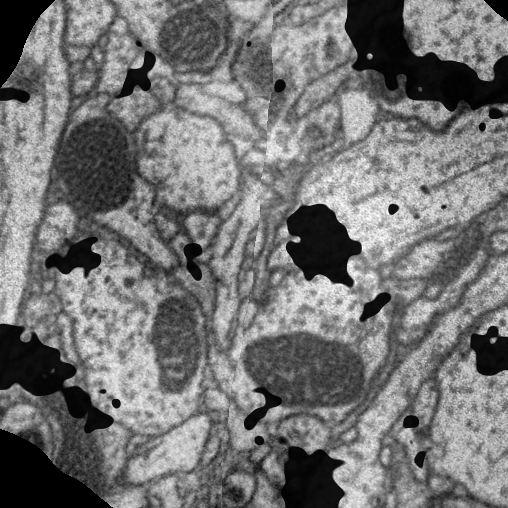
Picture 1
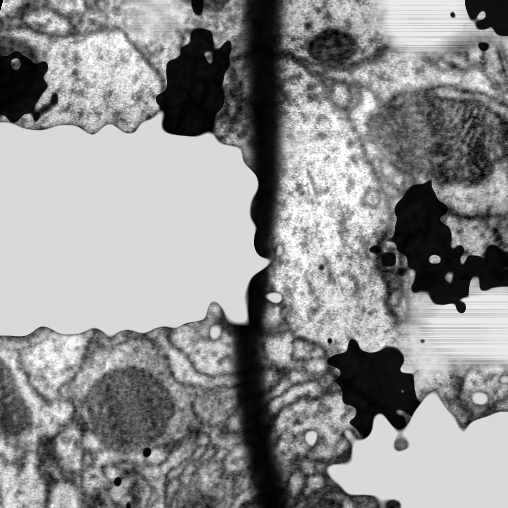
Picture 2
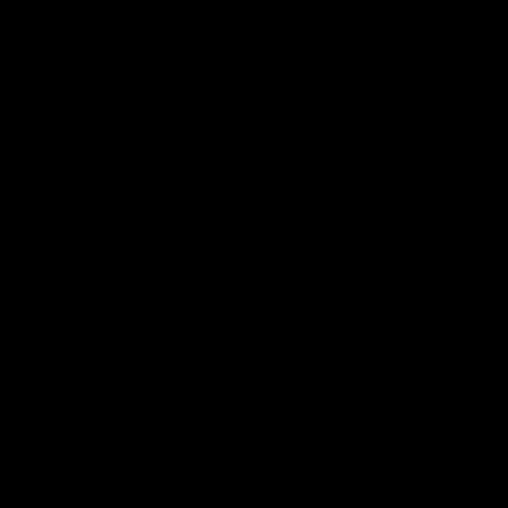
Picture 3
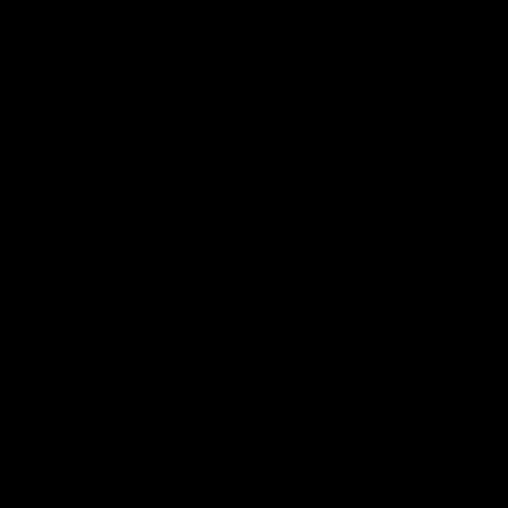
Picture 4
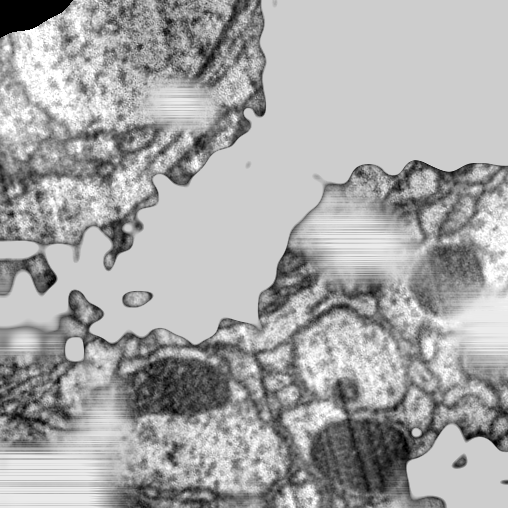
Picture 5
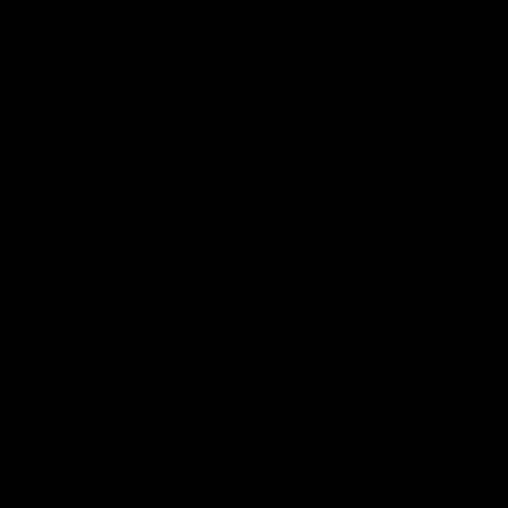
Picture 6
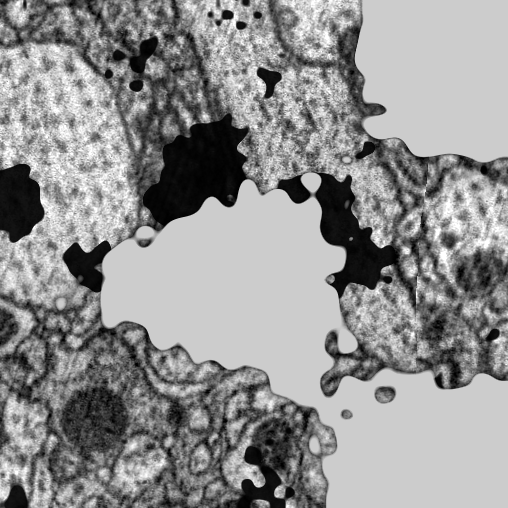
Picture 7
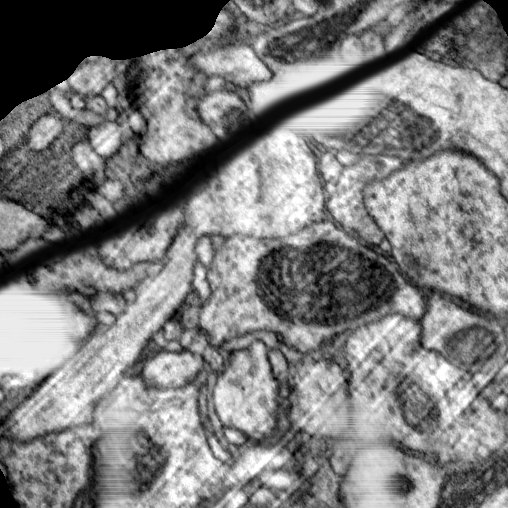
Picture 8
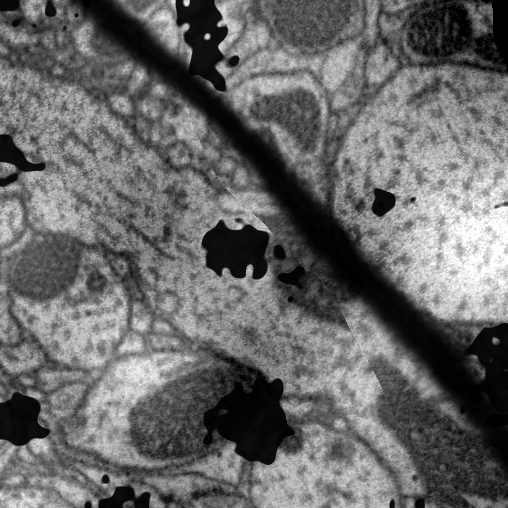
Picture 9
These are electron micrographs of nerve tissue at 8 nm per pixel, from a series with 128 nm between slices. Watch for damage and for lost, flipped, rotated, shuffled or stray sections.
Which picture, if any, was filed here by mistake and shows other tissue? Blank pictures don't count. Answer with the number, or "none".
8

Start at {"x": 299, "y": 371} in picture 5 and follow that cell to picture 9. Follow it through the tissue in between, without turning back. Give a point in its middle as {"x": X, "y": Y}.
{"x": 67, "y": 293}

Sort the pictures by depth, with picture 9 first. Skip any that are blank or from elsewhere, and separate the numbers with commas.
9, 2, 7, 1, 5

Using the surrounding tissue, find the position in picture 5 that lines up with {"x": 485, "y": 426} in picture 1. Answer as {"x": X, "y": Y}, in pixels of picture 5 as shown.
{"x": 101, "y": 87}

